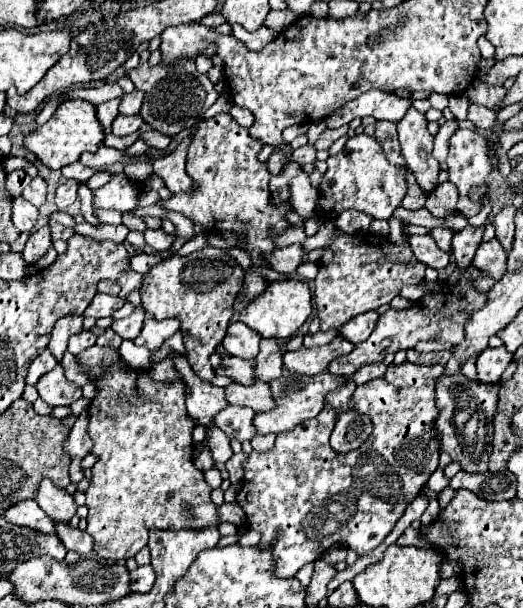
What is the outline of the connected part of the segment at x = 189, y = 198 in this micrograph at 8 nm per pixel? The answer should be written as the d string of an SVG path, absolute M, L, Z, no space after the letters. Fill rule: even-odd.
M216 114L210 120L202 120L188 148L186 162L186 172L192 178L196 192L174 194L170 196L170 200L160 200L158 204L192 218L194 222L202 224L208 232L228 230L244 236L254 262L266 266L260 254L274 250L270 238L286 230L288 222L284 220L284 214L292 208L290 204L270 204L270 174L266 164L256 160L260 148L262 144L250 138L248 128L242 128L230 114Z

